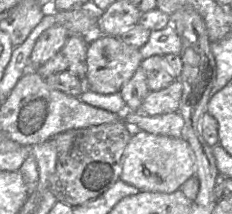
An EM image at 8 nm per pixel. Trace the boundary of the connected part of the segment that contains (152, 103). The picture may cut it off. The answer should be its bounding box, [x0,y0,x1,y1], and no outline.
[139,78,182,115]

